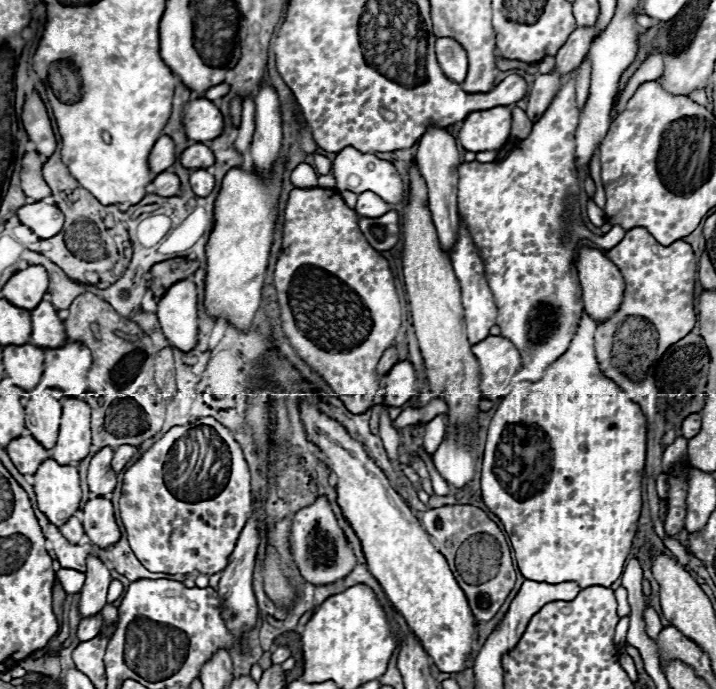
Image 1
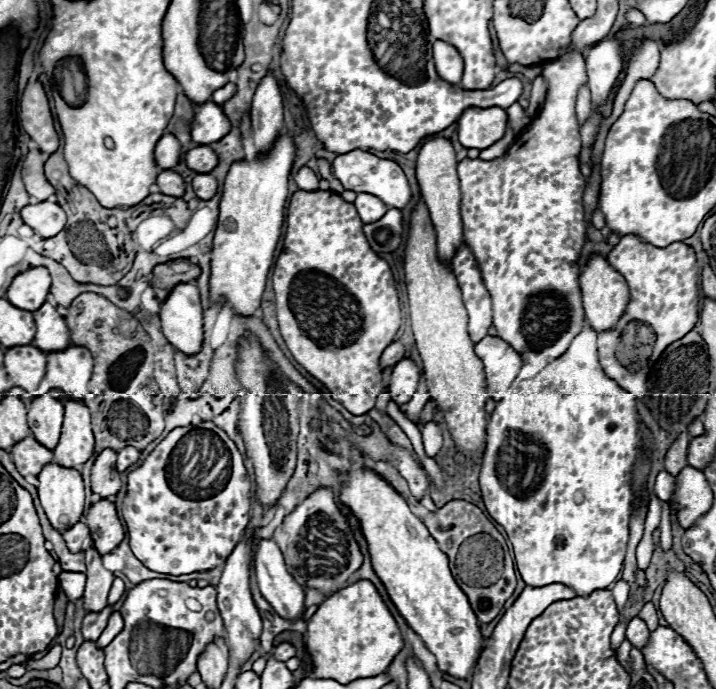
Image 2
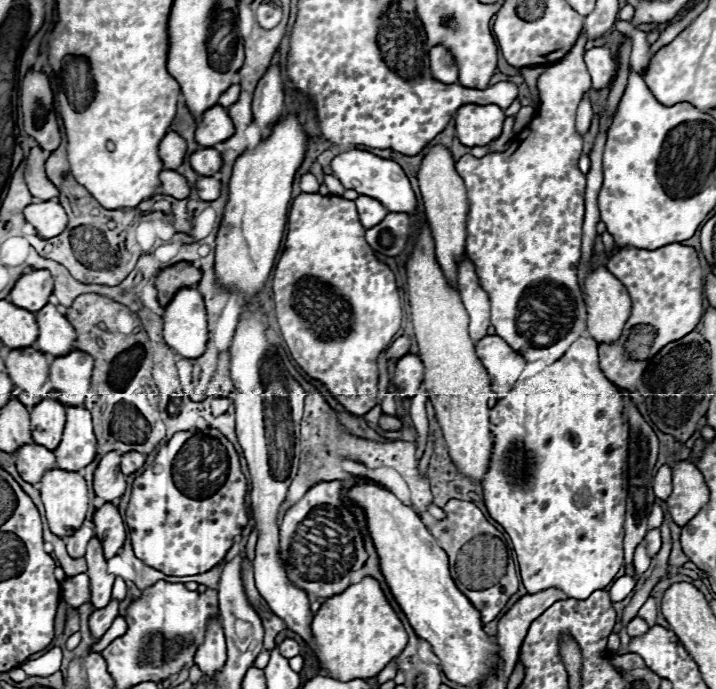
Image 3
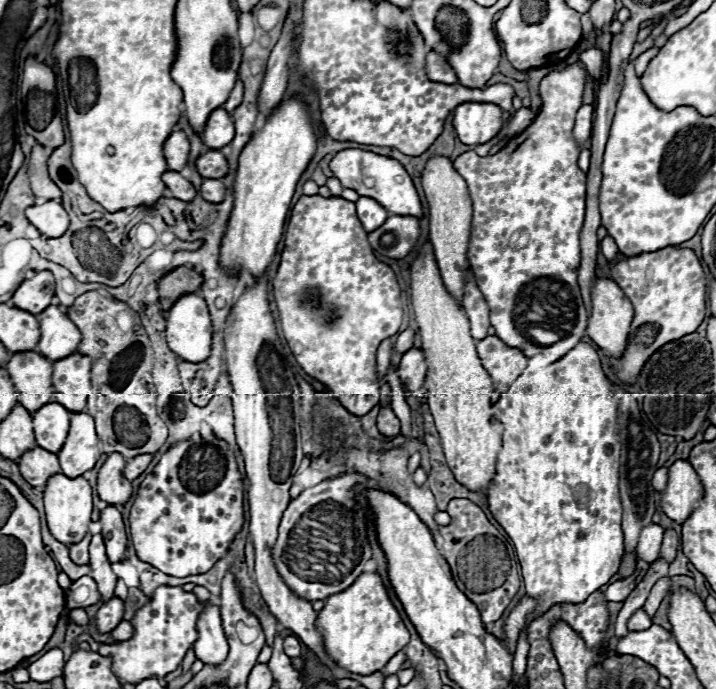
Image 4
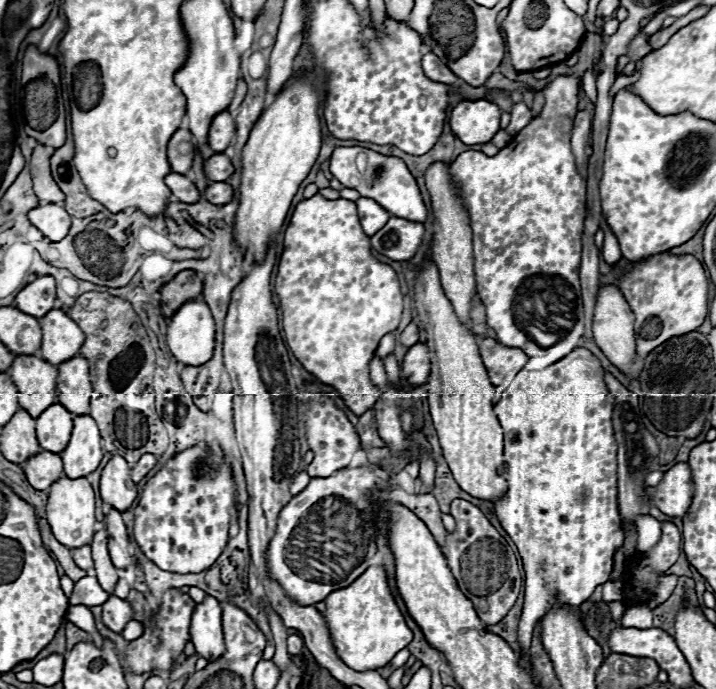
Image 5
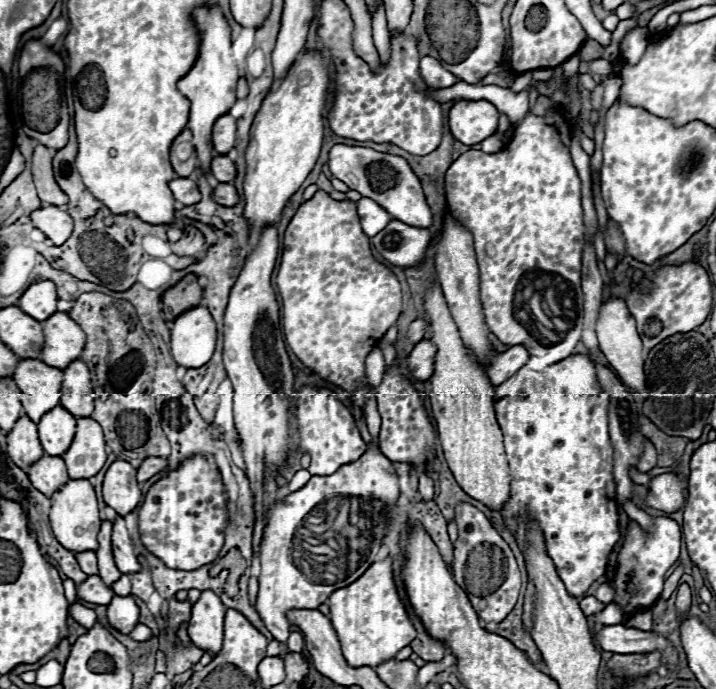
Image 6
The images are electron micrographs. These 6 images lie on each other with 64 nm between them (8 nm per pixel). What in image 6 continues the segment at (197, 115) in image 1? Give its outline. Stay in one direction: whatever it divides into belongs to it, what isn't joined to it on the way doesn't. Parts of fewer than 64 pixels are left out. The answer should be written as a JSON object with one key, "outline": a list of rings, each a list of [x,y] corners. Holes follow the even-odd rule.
{"outline":[[[224,114],[216,120],[212,142],[218,154],[228,154],[236,146],[236,120],[230,114]]]}

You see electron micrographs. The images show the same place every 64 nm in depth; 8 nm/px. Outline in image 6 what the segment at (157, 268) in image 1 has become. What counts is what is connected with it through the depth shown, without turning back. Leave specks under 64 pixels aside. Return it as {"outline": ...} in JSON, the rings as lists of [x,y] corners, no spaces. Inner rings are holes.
{"outline":[[[188,274],[184,276],[176,286],[168,288],[162,294],[162,312],[166,320],[176,320],[182,312],[198,306],[202,300],[202,288],[198,284],[198,276],[196,274]]]}

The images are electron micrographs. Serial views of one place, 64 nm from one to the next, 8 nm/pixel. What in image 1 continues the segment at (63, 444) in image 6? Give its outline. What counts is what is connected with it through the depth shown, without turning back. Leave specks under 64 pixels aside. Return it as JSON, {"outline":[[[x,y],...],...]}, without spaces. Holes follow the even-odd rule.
{"outline":[[[50,392],[30,394],[26,404],[26,428],[44,446],[54,448],[62,416],[62,402],[52,398]]]}

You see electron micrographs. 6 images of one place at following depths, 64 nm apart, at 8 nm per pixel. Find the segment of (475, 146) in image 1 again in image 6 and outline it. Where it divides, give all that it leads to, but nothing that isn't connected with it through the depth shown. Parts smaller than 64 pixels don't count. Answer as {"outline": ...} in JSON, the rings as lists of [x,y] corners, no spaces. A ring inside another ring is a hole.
{"outline":[[[458,100],[448,110],[452,136],[462,144],[480,144],[498,128],[498,110],[486,100]]]}

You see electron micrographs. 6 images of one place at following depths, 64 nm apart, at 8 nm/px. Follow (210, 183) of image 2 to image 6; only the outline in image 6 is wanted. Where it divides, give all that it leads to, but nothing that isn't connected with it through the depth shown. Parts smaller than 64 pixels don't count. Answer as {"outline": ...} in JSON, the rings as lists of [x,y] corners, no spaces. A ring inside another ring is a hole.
{"outline":[[[218,184],[216,190],[212,192],[212,196],[222,206],[236,206],[238,200],[240,200],[238,192],[236,192],[236,188],[232,184]]]}

